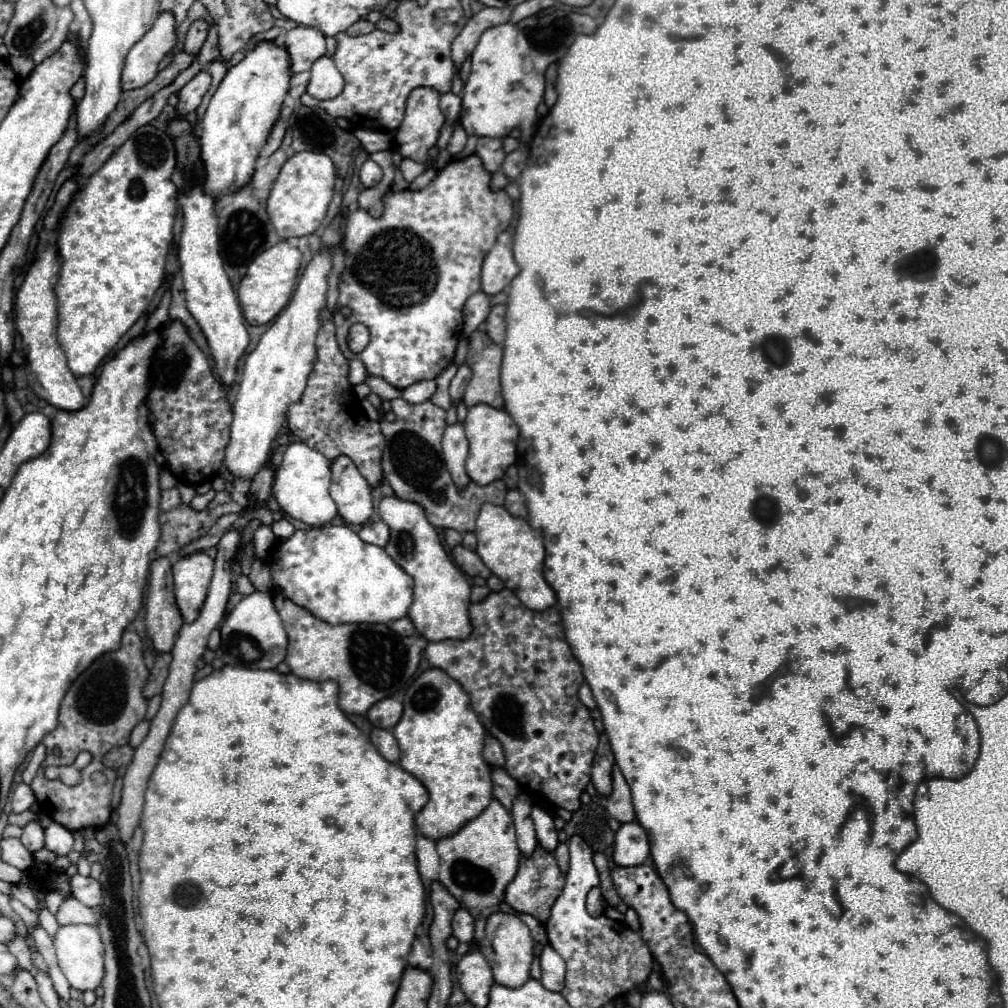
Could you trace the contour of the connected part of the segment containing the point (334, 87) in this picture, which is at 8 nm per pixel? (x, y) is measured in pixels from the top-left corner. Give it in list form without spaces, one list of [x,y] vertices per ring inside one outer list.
[[[323,56],[313,64],[307,94],[311,94],[317,100],[329,100],[339,96],[343,92],[343,86],[345,86],[345,80],[341,72],[335,68],[333,58]]]

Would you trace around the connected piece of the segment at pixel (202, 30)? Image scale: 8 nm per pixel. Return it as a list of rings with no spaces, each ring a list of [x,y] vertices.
[[[195,20],[187,32],[187,38],[185,38],[185,52],[199,54],[201,46],[207,40],[207,32],[209,32],[209,22],[207,20]]]

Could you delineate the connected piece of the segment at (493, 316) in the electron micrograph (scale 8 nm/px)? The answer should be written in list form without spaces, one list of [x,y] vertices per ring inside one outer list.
[[[503,304],[491,308],[491,314],[487,316],[485,326],[487,326],[485,330],[487,330],[489,338],[495,344],[501,344],[505,340],[505,306]]]

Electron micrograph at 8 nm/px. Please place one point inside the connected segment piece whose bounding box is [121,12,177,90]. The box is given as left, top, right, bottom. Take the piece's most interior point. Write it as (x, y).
(140, 67)

